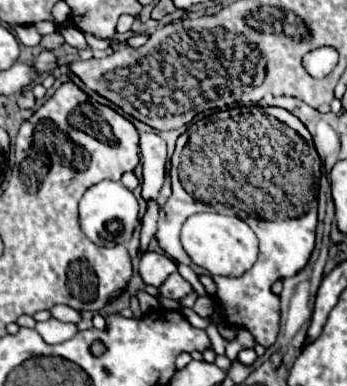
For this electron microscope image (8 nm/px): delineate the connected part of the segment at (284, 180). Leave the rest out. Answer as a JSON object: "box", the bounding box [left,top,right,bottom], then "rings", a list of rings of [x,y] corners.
{"box":[156,107,322,347],"rings":[[[236,107],[230,115],[226,111],[218,111],[192,123],[186,129],[186,133],[178,137],[170,160],[172,193],[160,211],[156,239],[160,247],[166,251],[166,255],[170,255],[174,261],[188,265],[198,275],[208,275],[206,269],[194,265],[192,259],[184,253],[180,245],[182,223],[192,213],[200,213],[200,211],[216,211],[228,215],[240,213],[240,219],[244,219],[260,239],[258,263],[254,263],[254,267],[246,271],[242,277],[234,277],[234,279],[212,277],[212,279],[220,279],[220,299],[230,299],[230,321],[236,321],[236,327],[246,327],[262,347],[270,347],[278,337],[280,297],[270,291],[272,283],[296,275],[308,263],[310,253],[315,247],[318,223],[316,183],[320,179],[322,161],[316,149],[310,147],[312,145],[313,139],[308,129],[289,111],[280,107],[252,107],[252,109]]]}

